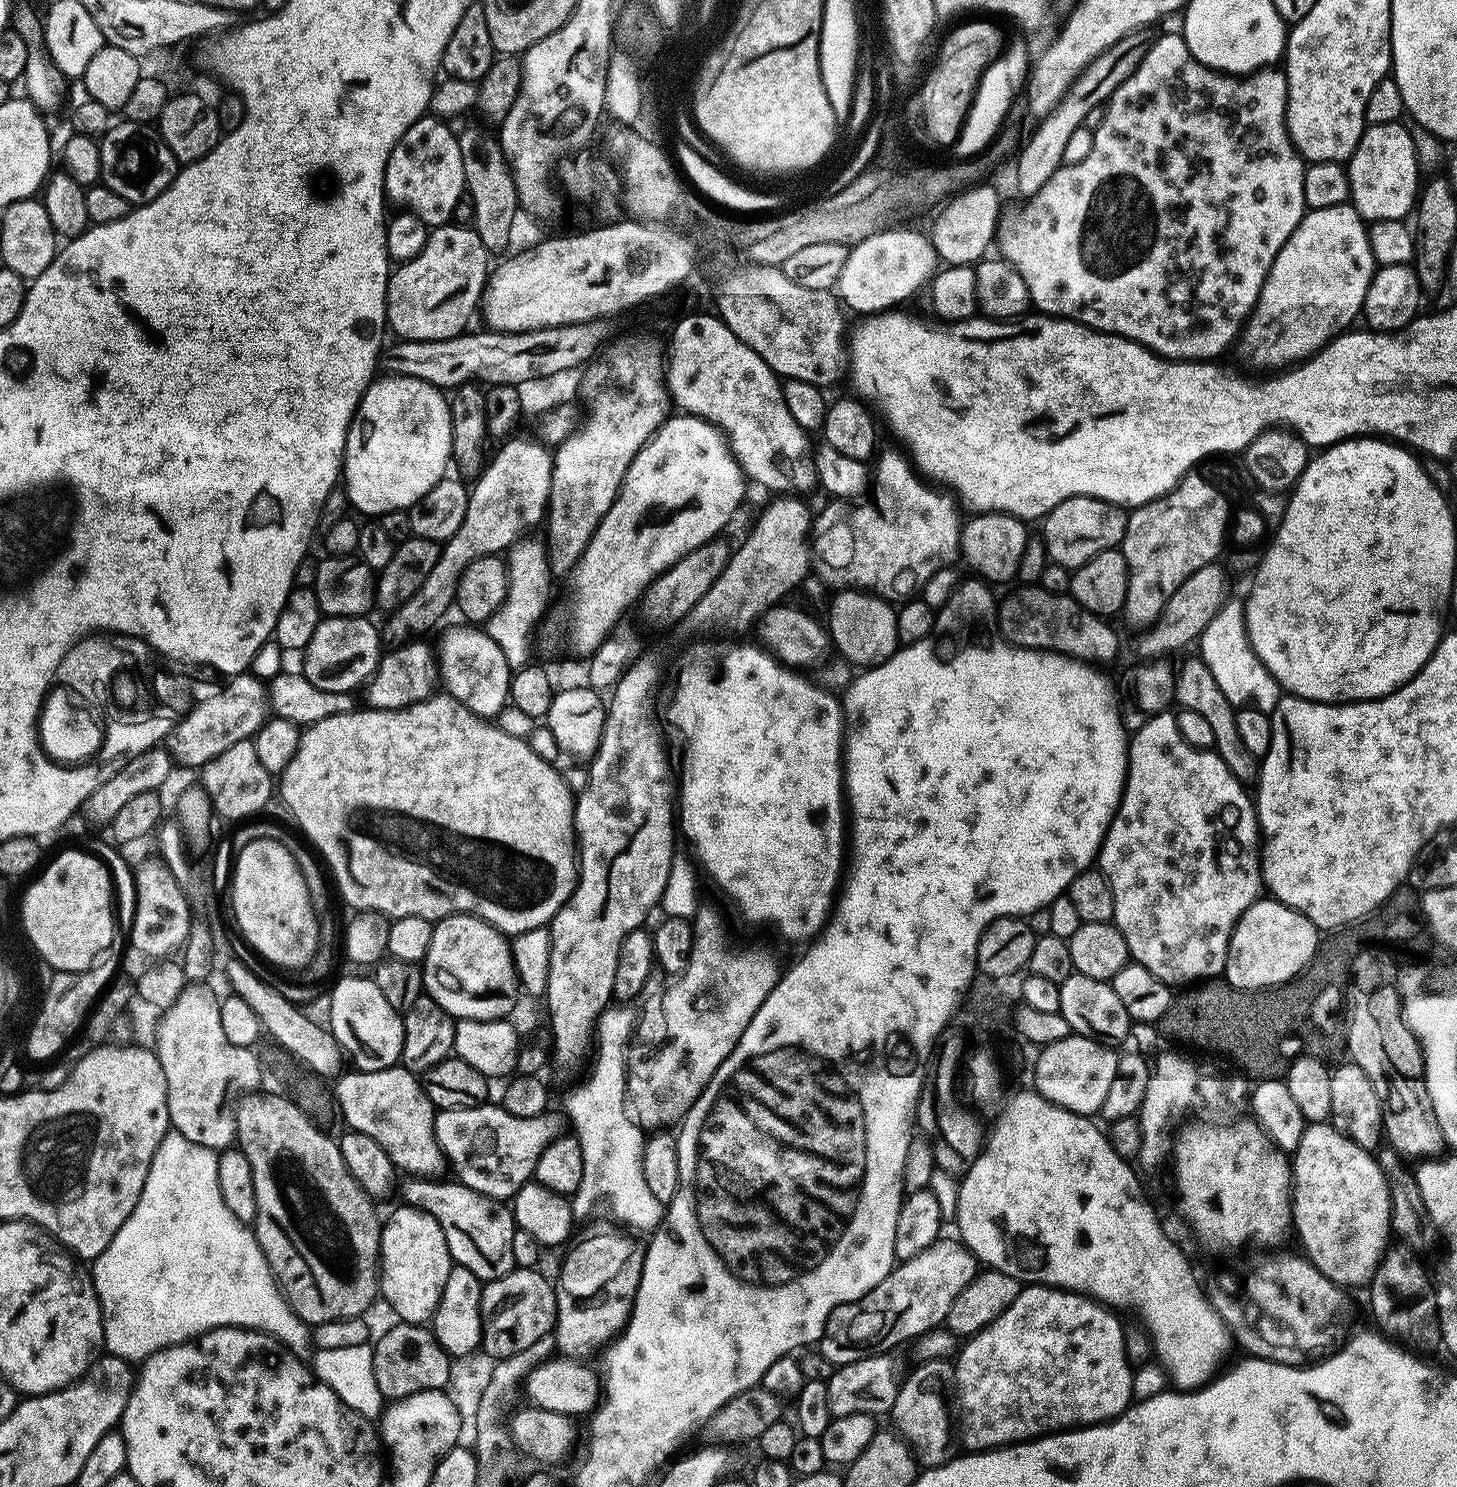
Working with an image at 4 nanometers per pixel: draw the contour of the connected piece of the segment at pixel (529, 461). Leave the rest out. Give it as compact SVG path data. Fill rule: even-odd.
M508 440L504 445L501 446L500 453L498 453L496 457L494 457L494 455L491 457L491 460L485 465L484 471L482 474L480 474L479 478L475 481L475 484L469 491L468 505L466 506L466 518L462 518L462 526L458 526L458 530L455 532L455 534L448 540L443 541L442 547L440 549L440 557L434 566L434 570L430 570L430 574L426 574L426 578L422 582L422 586L419 588L419 590L417 590L417 592L412 596L408 597L407 600L403 601L399 607L397 607L400 609L398 609L397 612L385 622L384 628L382 624L382 640L385 645L391 646L393 649L401 648L405 644L415 641L417 638L426 637L424 635L426 635L427 632L430 631L431 628L434 627L435 624L447 614L448 607L450 609L453 607L456 598L456 587L460 581L461 574L464 573L464 568L466 566L470 566L470 562L474 562L478 558L482 558L483 556L495 556L497 554L503 553L505 550L511 549L513 545L515 545L517 541L519 541L521 537L527 533L524 531L527 530L528 524L536 524L539 522L540 518L542 520L545 517L545 514L550 508L550 497L552 494L552 458L553 453L549 451L545 445L535 442L534 440L533 442L530 440Z

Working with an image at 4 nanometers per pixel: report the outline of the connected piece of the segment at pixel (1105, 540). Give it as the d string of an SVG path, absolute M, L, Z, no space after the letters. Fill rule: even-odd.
M1093 496L1066 498L1042 520L1042 535L1044 544L1048 547L1049 561L1067 565L1069 556L1072 560L1083 562L1098 554L1102 548L1123 545L1128 518L1129 513L1121 505L1112 504L1108 500L1099 500Z

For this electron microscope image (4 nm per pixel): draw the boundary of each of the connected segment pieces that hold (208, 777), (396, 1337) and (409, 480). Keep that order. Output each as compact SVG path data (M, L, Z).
M252 740L234 742L230 750L222 750L218 758L204 765L202 775L204 775L202 786L212 798L215 813L219 817L225 816L228 820L244 822L255 817L255 812L262 811L267 806L268 799L274 796L274 776L262 766L258 750Z
M396 1322L393 1328L386 1329L377 1340L375 1337L372 1357L378 1390L389 1401L419 1392L447 1389L452 1360L448 1351L440 1345L436 1333L424 1324Z
M391 374L381 375L379 378L373 379L372 383L364 391L364 397L360 400L360 405L356 407L356 415L352 417L352 424L348 428L348 440L344 444L344 462L342 465L342 487L348 493L348 503L353 509L356 508L366 515L372 516L368 518L379 518L384 512L394 511L396 509L409 509L418 502L418 498L422 498L422 494L426 494L426 490L430 490L437 484L439 480L445 479L448 468L448 459L453 459L452 450L452 416L449 408L449 397L445 395L439 388L435 388L430 382L422 382L418 378L410 378L409 376L393 376Z

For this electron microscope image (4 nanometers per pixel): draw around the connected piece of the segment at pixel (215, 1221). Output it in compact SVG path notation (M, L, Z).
M168 1131L154 1154L152 1165L146 1174L146 1186L138 1198L138 1206L134 1206L130 1218L126 1218L126 1222L122 1222L122 1226L118 1230L118 1234L114 1234L110 1246L106 1246L106 1250L102 1250L102 1254L97 1256L91 1265L92 1284L96 1287L96 1297L100 1300L101 1308L104 1309L104 1348L111 1355L129 1362L143 1362L153 1352L169 1348L171 1344L183 1344L197 1336L204 1335L205 1332L212 1331L213 1328L229 1326L254 1328L257 1332L267 1332L268 1335L279 1340L284 1347L290 1349L294 1355L301 1358L309 1355L314 1344L310 1325L288 1304L288 1297L284 1295L280 1285L277 1284L276 1277L273 1276L270 1266L258 1246L255 1231L245 1221L239 1220L230 1210L230 1206L226 1206L226 1202L222 1202L222 1190L218 1190L216 1157L217 1153L213 1149L190 1142L190 1138L186 1138L181 1132Z

